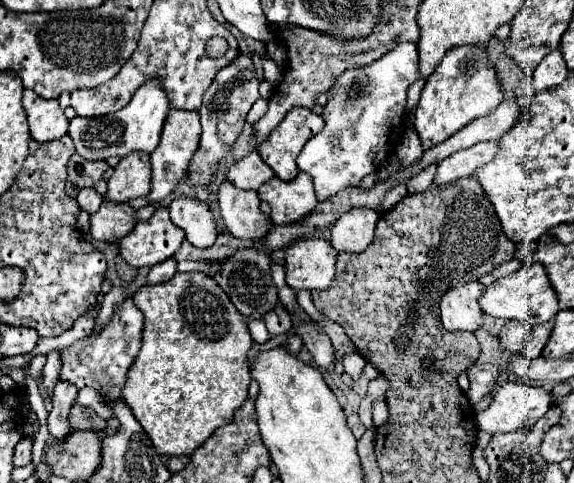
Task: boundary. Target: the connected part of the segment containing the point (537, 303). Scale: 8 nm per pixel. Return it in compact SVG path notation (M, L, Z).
M532 262L530 266L522 266L514 274L500 278L492 286L488 286L484 296L480 298L480 306L486 314L494 318L520 320L528 326L538 326L552 320L558 314L558 296L554 294L544 266L540 262Z

